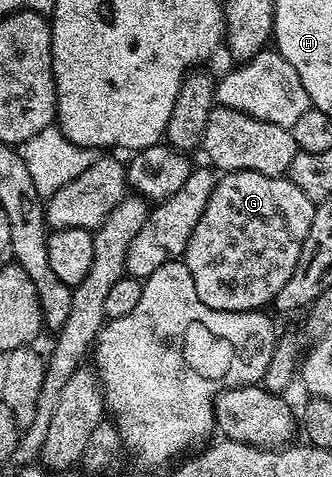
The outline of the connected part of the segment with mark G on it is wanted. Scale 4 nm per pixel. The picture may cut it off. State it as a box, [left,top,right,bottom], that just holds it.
[183,171,315,312]

